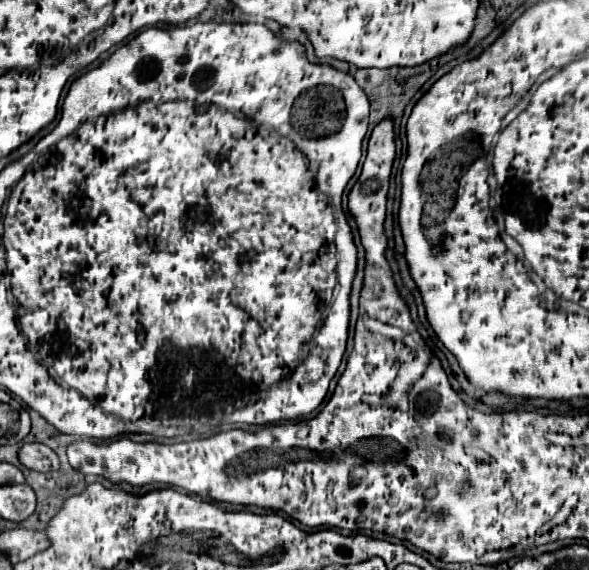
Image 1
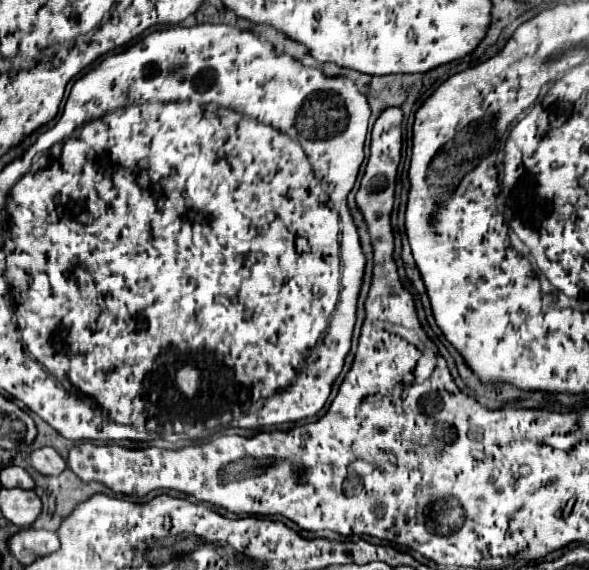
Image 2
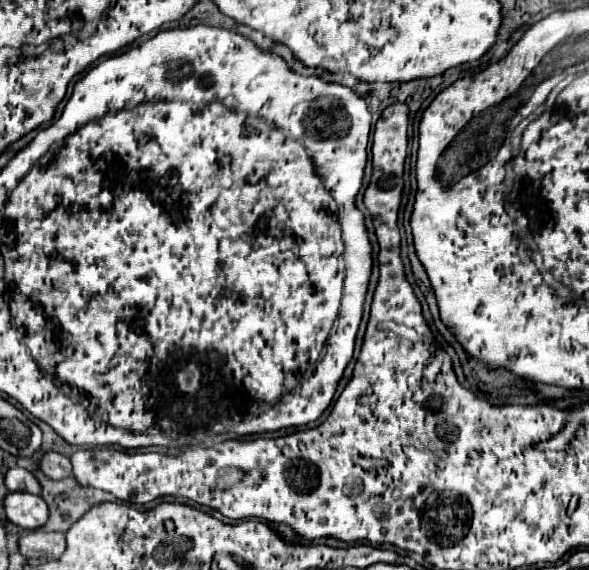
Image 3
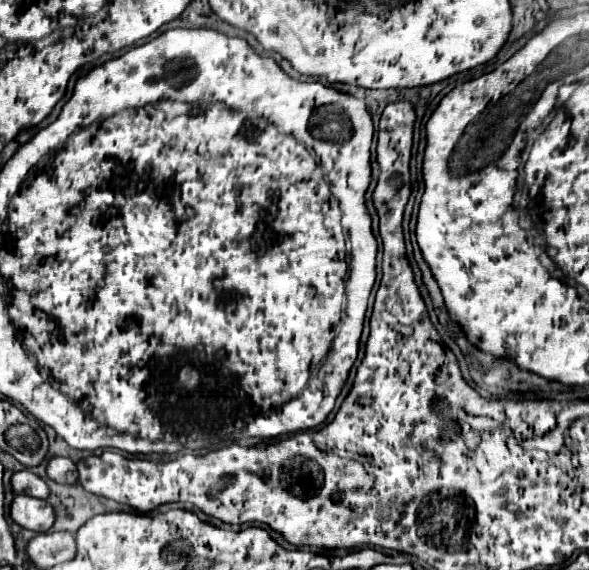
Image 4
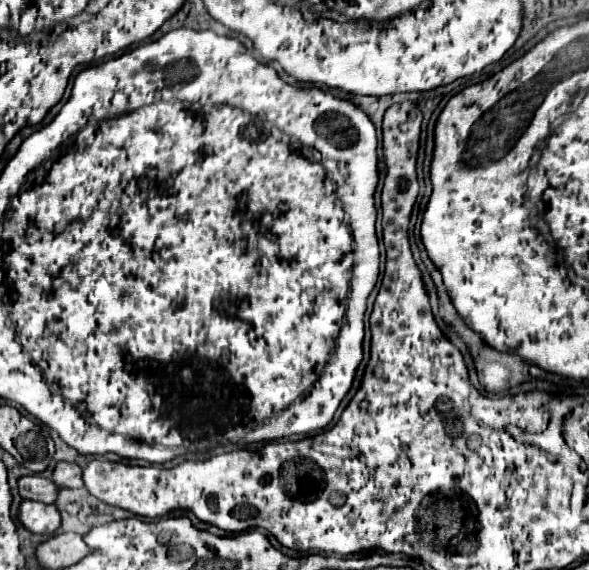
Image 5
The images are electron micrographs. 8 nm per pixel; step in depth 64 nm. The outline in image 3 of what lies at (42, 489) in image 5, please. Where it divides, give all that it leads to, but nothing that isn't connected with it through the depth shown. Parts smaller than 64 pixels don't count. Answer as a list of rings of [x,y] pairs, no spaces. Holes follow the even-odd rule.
[[[14,466],[6,472],[4,476],[4,484],[8,490],[26,490],[30,494],[40,494],[40,486],[38,486],[38,480],[32,472],[20,468],[20,466]]]

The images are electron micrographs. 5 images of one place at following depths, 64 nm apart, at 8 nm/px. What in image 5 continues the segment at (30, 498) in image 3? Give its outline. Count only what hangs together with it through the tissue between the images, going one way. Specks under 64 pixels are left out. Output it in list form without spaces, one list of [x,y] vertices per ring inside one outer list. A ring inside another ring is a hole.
[[[22,500],[18,508],[18,520],[34,534],[52,534],[60,526],[60,514],[54,504],[42,504],[36,500]]]

